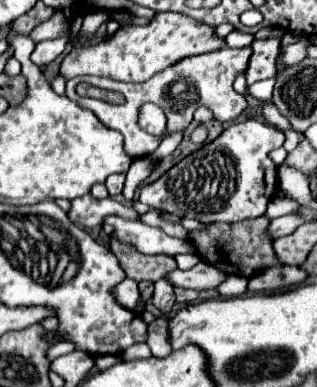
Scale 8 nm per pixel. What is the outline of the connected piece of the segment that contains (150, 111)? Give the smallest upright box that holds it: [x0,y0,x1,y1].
[138,103,166,137]

